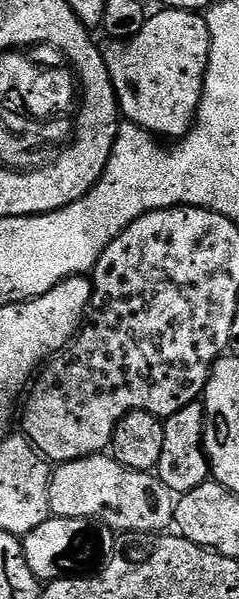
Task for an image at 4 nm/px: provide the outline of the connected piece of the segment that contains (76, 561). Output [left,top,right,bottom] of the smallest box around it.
[23,517,107,581]

